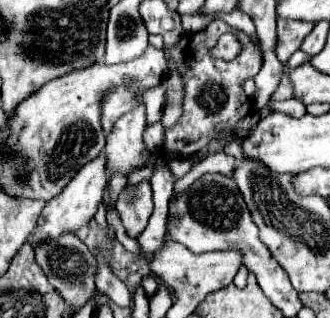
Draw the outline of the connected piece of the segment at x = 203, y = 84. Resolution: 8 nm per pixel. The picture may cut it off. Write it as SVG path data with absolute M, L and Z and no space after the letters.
M215 19L207 25L207 29L199 31L199 33L185 33L183 39L179 39L179 45L175 45L169 51L171 59L175 61L179 73L185 79L185 101L183 101L181 119L177 121L177 125L171 131L165 133L167 141L165 141L163 153L167 159L179 159L179 157L185 159L185 157L195 155L215 137L217 127L225 125L225 133L233 133L235 125L253 113L253 103L245 95L243 83L247 79L253 79L259 73L259 69L263 65L261 47L257 43L253 43L253 39L249 35L235 29L233 33L243 43L243 51L239 53L239 57L235 57L233 61L209 57L209 49L217 45L221 33L225 33L225 31L231 31L231 27L223 19Z

